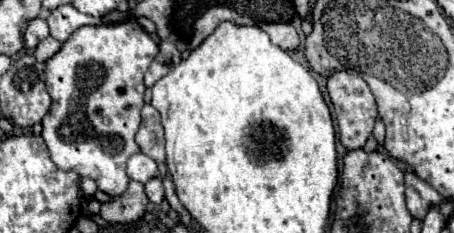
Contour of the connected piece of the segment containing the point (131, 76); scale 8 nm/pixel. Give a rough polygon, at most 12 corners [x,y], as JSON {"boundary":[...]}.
{"boundary":[[126,18],[46,62],[52,162],[110,196],[160,48]]}

